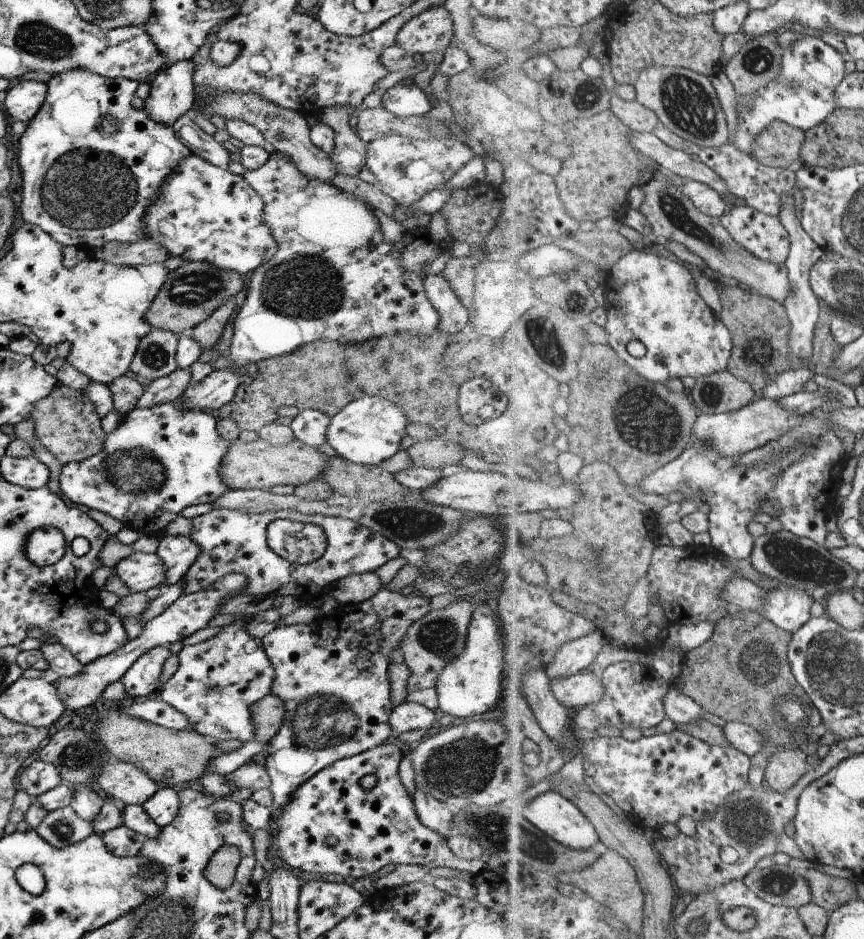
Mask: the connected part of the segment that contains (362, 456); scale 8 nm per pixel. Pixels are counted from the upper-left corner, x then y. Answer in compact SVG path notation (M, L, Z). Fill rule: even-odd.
M363 396L351 400L329 419L326 442L339 457L358 465L379 465L400 450L408 420L399 406L383 397Z

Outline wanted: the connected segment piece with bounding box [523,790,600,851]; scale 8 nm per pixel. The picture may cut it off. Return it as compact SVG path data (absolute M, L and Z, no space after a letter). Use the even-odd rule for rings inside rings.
M556 790L534 794L529 802L523 804L523 809L523 814L538 829L541 829L557 842L564 844L565 847L584 851L587 849L595 850L596 847L600 847L599 836L589 821L587 813L579 808L576 803L573 804L567 798L563 798Z

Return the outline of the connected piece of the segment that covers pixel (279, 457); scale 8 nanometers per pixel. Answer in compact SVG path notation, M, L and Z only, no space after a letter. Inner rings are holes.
M237 438L228 443L218 473L229 489L269 490L277 485L296 487L319 478L326 460L327 457L319 453L316 447L307 446L297 439L286 445L272 445L259 438L248 443L242 443Z

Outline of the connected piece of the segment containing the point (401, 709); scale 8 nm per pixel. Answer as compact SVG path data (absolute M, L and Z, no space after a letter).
M404 700L392 708L388 723L394 734L401 734L408 730L431 728L433 724L436 724L438 715L438 712L429 710L422 704Z

